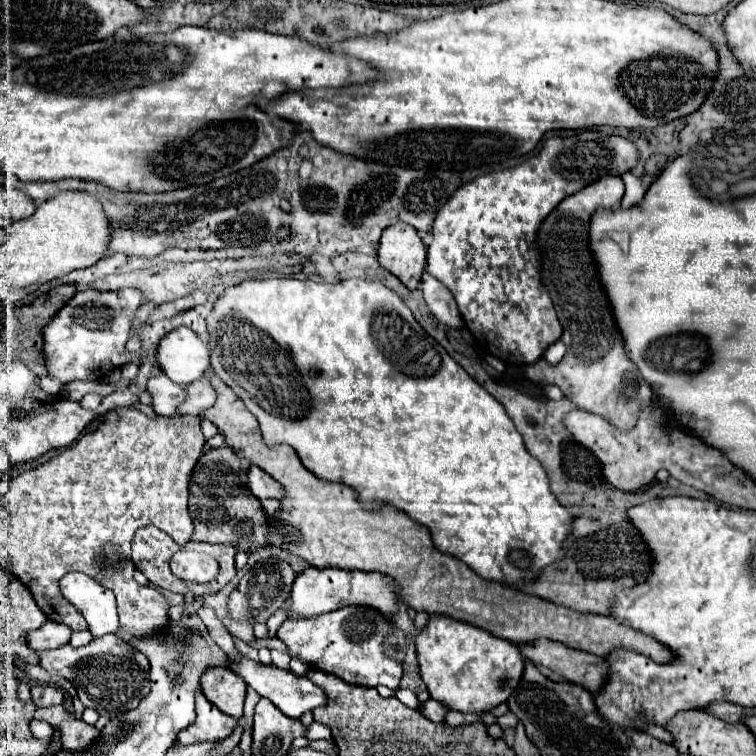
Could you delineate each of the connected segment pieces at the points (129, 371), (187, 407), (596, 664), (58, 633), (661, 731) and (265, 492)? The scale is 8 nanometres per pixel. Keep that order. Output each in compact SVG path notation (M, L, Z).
M130 362L121 368L122 378L117 384L118 388L127 387L130 382L136 378L139 371L139 365L135 362Z
M196 380L186 388L186 400L176 408L178 414L198 414L214 404L214 388L206 380Z
M538 638L534 642L528 642L526 646L518 644L518 648L522 656L528 658L530 662L550 668L562 678L586 688L590 694L598 694L608 676L606 658L566 648L560 642Z
M48 620L38 630L30 630L26 634L26 642L32 650L52 650L52 648L68 644L70 634L72 634L72 630L68 626Z
M648 726L648 728L646 728L646 730L642 730L642 732L648 732L648 734L652 734L654 738L658 738L658 740L662 740L662 742L666 742L666 744L674 744L674 736L672 736L666 728Z
M250 466L250 474L248 474L248 486L250 486L250 492L264 500L264 498L284 498L284 488L280 482L276 482L272 476L268 476L264 470L256 468L256 466Z

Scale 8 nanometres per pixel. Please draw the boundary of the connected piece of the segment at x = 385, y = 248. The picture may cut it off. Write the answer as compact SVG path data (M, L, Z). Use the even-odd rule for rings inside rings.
M396 222L382 232L378 262L382 268L392 272L408 290L416 290L426 268L426 246L410 224Z

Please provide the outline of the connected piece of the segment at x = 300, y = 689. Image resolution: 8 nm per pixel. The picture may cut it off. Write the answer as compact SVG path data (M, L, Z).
M242 656L238 662L228 660L228 668L230 668L232 672L236 672L238 676L242 676L248 686L252 686L260 696L268 698L268 700L270 700L282 714L286 714L288 718L300 720L300 716L302 716L304 712L314 710L314 708L318 708L318 706L324 706L324 704L328 702L326 694L324 694L318 686L314 686L314 682L304 680L304 676L296 676L296 674L292 674L290 670L280 670L280 668L276 668L274 664L260 664L260 662L254 662L254 660Z

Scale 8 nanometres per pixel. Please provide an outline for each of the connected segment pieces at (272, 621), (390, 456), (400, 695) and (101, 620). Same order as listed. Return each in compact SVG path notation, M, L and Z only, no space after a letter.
M290 595L286 599L282 607L279 608L276 612L274 612L274 614L272 614L270 618L268 619L266 623L269 630L268 638L274 638L274 636L276 636L276 630L278 630L282 622L286 620L287 612L289 609L290 609Z
M278 278L278 280L244 280L238 286L230 286L214 302L208 326L208 346L210 346L210 368L234 390L234 394L246 404L260 424L262 440L266 446L288 444L296 450L304 468L310 470L324 482L338 482L350 486L364 506L372 502L392 504L404 510L416 524L426 526L432 534L434 546L450 556L466 562L476 574L486 580L498 580L502 584L522 584L526 578L534 578L544 566L562 558L562 538L570 532L572 516L568 508L560 506L556 496L550 492L548 476L540 462L528 454L522 436L514 428L514 422L506 414L504 406L490 396L468 372L450 358L450 354L414 320L410 308L400 300L400 296L386 288L382 282L366 282L360 278L342 280L336 284Z
M398 688L396 692L394 692L394 696L402 702L402 704L406 704L408 708L418 708L418 698L416 698L416 694L412 692L412 690L406 690L406 688Z
M68 572L60 580L62 596L84 616L92 636L116 634L118 614L112 590L80 572Z

